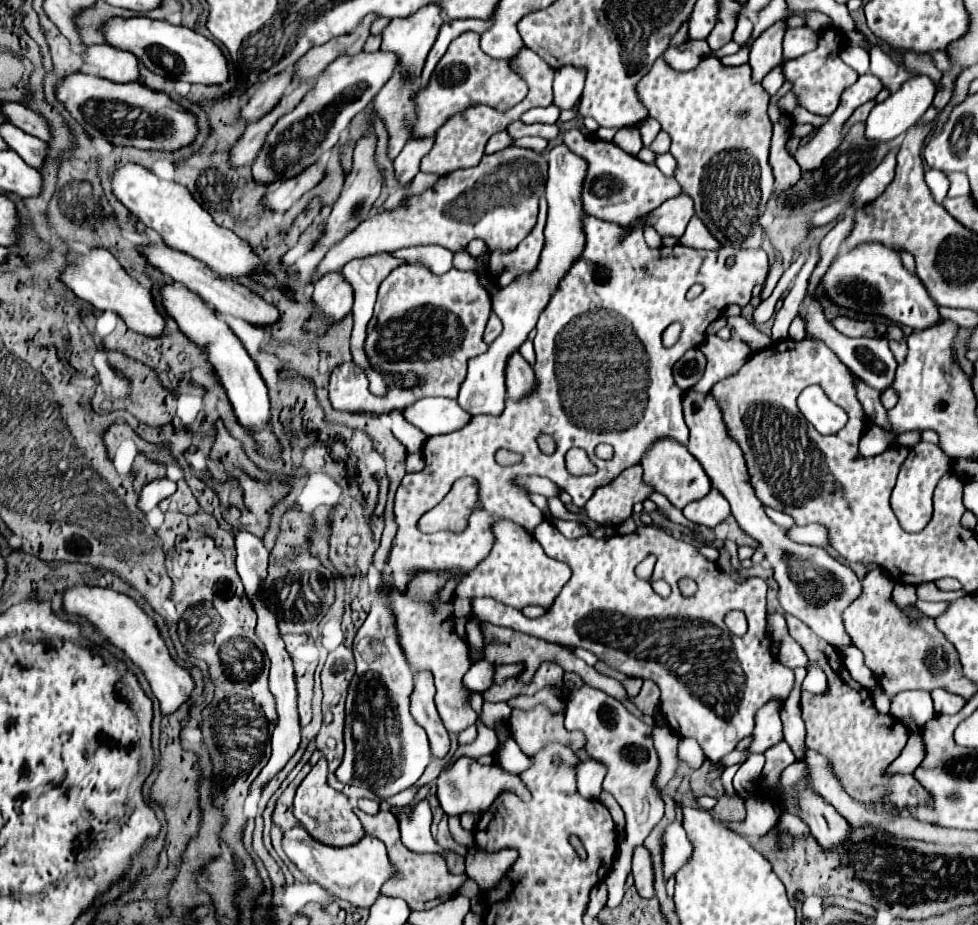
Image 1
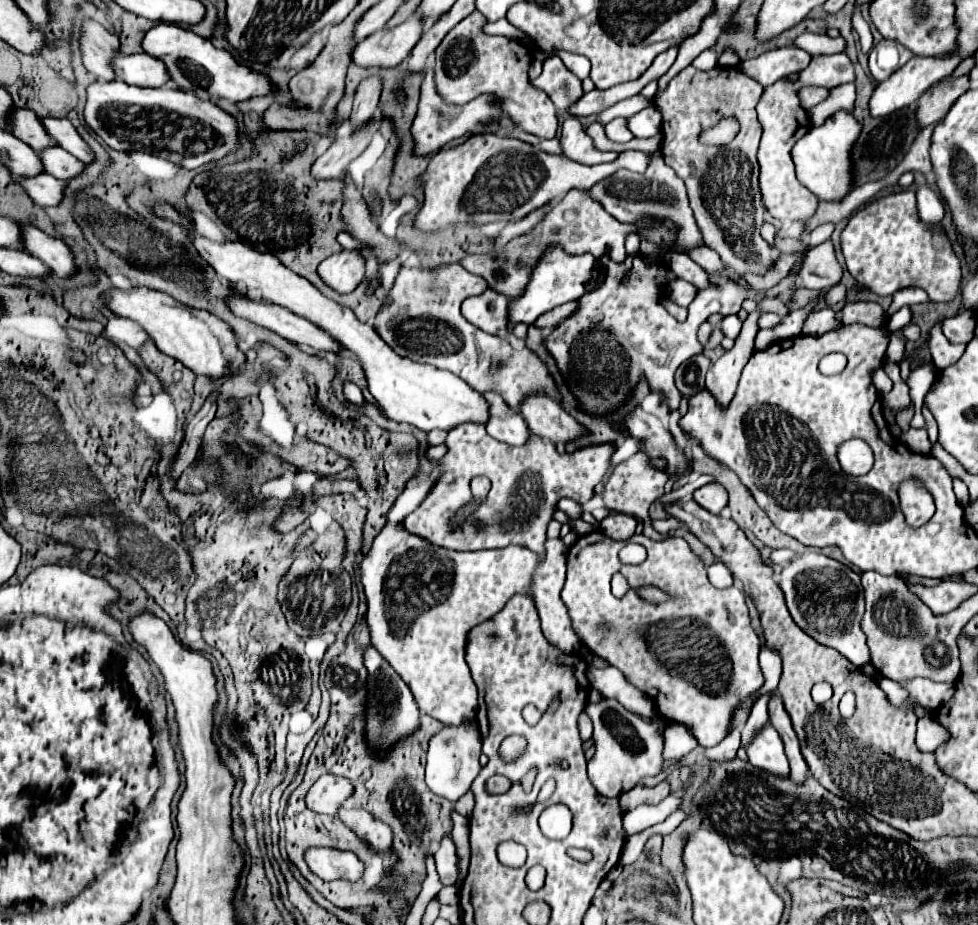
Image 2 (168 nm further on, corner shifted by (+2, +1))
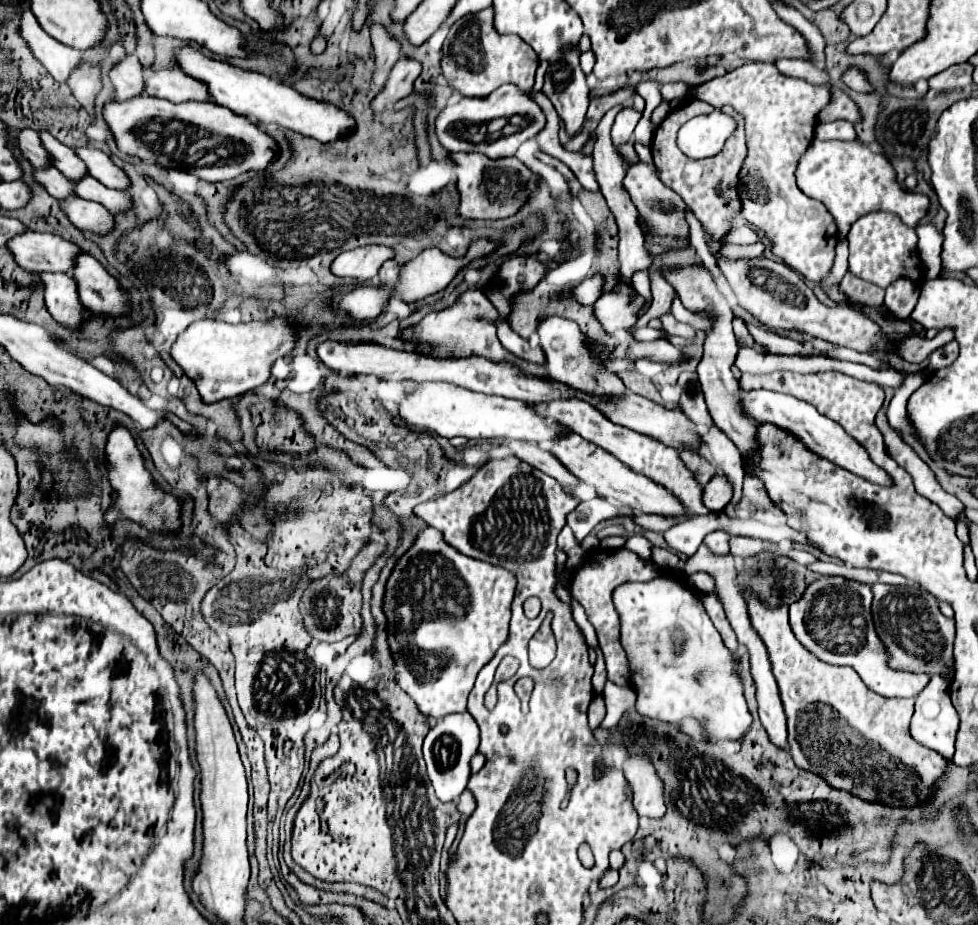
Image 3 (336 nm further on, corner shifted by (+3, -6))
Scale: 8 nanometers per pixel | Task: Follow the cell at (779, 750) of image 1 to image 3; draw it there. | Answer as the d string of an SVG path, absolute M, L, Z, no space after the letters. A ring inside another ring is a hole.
M660 577L648 583L624 583L612 597L622 625L620 639L634 669L636 711L666 723L694 717L718 739L722 731L728 741L744 741L752 727L752 715L742 695L738 663L688 587Z

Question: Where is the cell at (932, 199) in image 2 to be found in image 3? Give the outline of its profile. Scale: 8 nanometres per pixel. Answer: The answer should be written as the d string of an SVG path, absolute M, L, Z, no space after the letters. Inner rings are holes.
M920 221L916 225L918 235L918 257L924 263L926 279L936 279L942 271L942 235L936 231L932 221Z

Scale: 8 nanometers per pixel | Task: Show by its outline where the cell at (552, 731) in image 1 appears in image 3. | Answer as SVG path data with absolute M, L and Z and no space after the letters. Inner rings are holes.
M596 695L596 697L592 699L590 707L588 707L588 725L590 725L590 729L596 729L596 727L602 723L604 715L606 715L604 699L602 699L600 695Z

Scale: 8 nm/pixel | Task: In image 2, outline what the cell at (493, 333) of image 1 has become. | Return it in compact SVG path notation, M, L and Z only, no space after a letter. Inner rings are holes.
M489 288L473 298L467 298L461 306L461 314L475 324L477 328L485 330L487 334L495 336L509 336L509 310L507 300Z

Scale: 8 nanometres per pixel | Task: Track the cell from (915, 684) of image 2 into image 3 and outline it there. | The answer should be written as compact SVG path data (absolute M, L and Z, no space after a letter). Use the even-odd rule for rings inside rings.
M822 575L816 577L806 587L806 593L802 593L802 597L790 605L790 627L796 639L818 659L832 665L850 665L862 677L862 681L878 695L914 699L926 687L930 675L898 673L886 667L888 655L874 631L870 603L870 585L840 575Z

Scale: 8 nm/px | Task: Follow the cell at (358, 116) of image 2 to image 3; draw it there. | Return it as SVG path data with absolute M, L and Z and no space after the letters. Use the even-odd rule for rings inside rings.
M372 25L372 45L374 45L374 77L378 73L388 73L400 59L400 43L392 39L382 27Z

